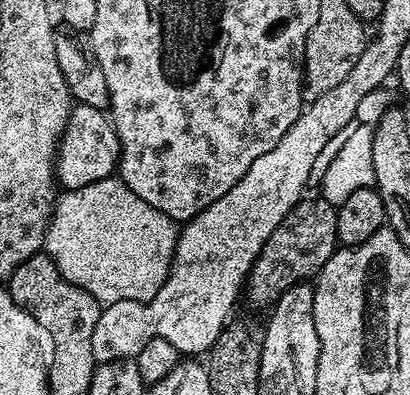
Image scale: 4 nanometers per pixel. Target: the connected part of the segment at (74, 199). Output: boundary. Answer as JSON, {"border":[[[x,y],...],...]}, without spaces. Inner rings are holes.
{"border":[[[111,178],[109,180],[101,180],[100,182],[92,182],[88,186],[71,188],[63,191],[61,195],[55,199],[54,213],[52,214],[50,225],[46,231],[44,252],[60,270],[60,274],[64,279],[68,282],[72,282],[76,286],[80,286],[88,294],[92,294],[92,298],[96,298],[99,305],[105,306],[108,304],[115,304],[121,300],[137,300],[139,302],[145,302],[158,293],[160,286],[164,286],[164,282],[168,278],[170,267],[174,261],[174,251],[178,245],[179,231],[179,225],[175,223],[175,221],[171,220],[170,217],[166,216],[160,210],[148,206],[148,202],[144,202],[144,198],[136,198],[136,194],[132,194],[132,190],[128,190],[128,186],[123,180],[120,178]]]}

